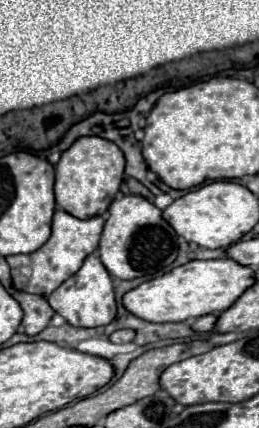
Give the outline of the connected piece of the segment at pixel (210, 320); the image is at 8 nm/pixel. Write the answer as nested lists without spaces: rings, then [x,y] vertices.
[[[207,314],[207,316],[201,316],[195,320],[195,324],[191,328],[195,328],[195,332],[213,332],[215,330],[215,324],[217,324],[217,314]]]

